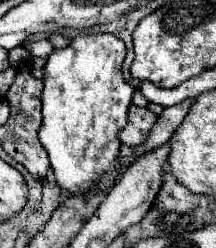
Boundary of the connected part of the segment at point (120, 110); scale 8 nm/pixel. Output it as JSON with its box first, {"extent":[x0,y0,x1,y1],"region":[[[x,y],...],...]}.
{"extent":[39,34,137,194],"region":[[[79,34],[69,46],[55,48],[43,72],[43,124],[39,140],[49,154],[57,184],[69,194],[87,192],[95,180],[117,166],[117,130],[127,124],[127,110],[137,92],[121,76],[125,44],[113,34]]]}

